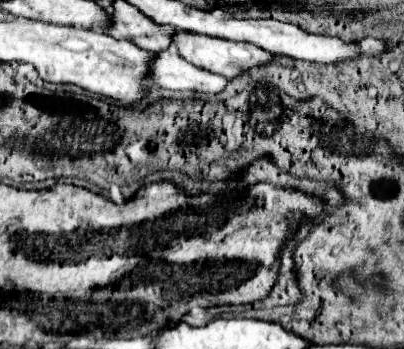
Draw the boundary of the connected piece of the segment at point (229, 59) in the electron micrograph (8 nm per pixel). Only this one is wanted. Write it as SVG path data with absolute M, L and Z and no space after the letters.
M180 32L178 36L174 36L174 46L178 48L180 56L184 60L188 60L190 64L226 76L226 78L234 78L244 70L250 70L252 66L260 66L272 60L270 52L264 52L262 48L248 44L248 42L232 42L232 40L222 40L222 38L212 38L212 36L202 36L202 34L194 34L194 32Z

